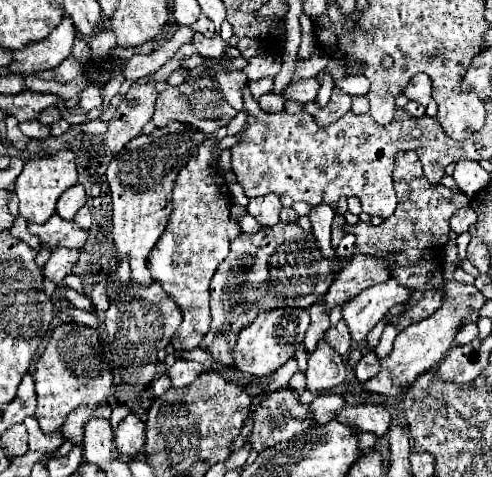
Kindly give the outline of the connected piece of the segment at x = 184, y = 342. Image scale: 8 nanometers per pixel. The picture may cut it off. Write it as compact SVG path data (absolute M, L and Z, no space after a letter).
M207 138L201 142L197 156L179 172L171 196L173 212L169 216L169 224L147 260L153 280L159 282L173 300L177 300L183 312L183 322L171 340L175 350L193 350L209 332L209 284L217 266L229 254L227 222L231 200L215 150L217 140Z

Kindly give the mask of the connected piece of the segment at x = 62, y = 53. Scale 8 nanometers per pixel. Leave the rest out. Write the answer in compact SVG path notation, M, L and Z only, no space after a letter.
M63 16L61 24L49 32L47 38L39 42L27 44L23 50L13 52L13 64L9 64L9 70L21 74L29 74L35 70L53 70L57 68L65 58L71 56L73 42L77 38L77 28L69 16Z

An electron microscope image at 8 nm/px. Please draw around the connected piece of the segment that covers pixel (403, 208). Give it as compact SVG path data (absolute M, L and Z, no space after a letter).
M403 150L395 158L395 170L393 170L393 184L397 192L397 210L383 220L383 224L363 224L359 230L361 236L357 236L355 252L369 254L369 256L387 256L391 252L397 252L397 262L393 270L393 278L399 280L399 284L405 284L405 288L413 288L413 296L409 298L409 310L405 314L390 317L389 324L397 324L399 330L407 328L409 324L415 324L429 314L433 314L441 306L443 296L443 252L431 250L441 248L449 240L449 218L455 210L469 204L469 198L463 192L453 194L449 188L441 184L429 184L423 176L419 156L411 150Z

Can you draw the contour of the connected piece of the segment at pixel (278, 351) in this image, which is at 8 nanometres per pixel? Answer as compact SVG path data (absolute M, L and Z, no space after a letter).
M273 308L259 314L251 324L247 324L237 338L233 350L233 368L251 374L251 376L267 376L273 374L283 362L287 362L297 344L303 342L305 330L309 326L309 312L305 308Z

